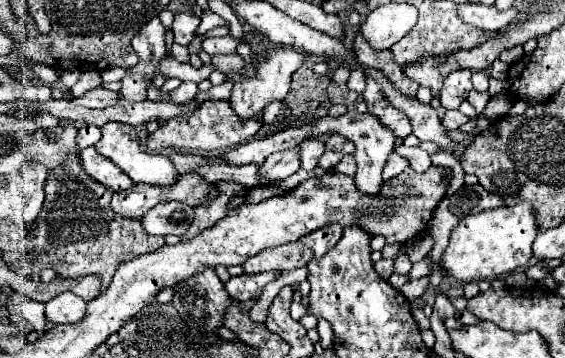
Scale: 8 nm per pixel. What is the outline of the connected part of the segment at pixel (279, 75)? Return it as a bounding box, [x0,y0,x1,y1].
[226,47,304,121]

